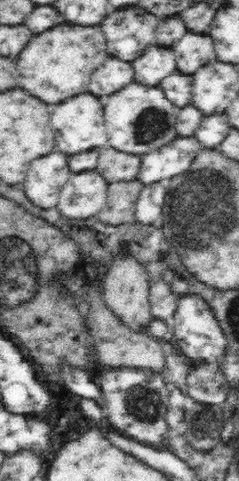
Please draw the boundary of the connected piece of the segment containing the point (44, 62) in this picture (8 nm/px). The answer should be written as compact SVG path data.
M55 26L39 36L35 36L17 60L17 70L21 72L21 86L29 90L31 96L47 102L59 104L65 98L87 92L89 78L97 66L107 58L103 32L95 26Z

